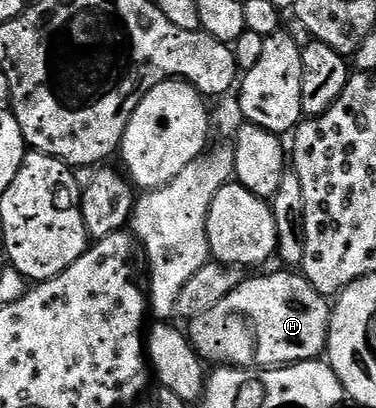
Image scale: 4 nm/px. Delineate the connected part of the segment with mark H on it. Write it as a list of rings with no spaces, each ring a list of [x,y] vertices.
[[[281,269],[285,271],[273,271],[270,275],[257,275],[254,279],[245,277],[242,282],[233,291],[227,293],[221,301],[213,309],[207,310],[201,316],[195,316],[187,327],[187,338],[193,344],[194,351],[201,356],[206,364],[212,365],[228,365],[231,367],[247,367],[250,369],[272,369],[274,367],[284,367],[295,363],[308,363],[310,361],[317,361],[326,354],[327,344],[329,341],[329,312],[331,310],[331,303],[326,296],[320,295],[319,292],[313,288],[304,275],[294,273],[292,270]]]

